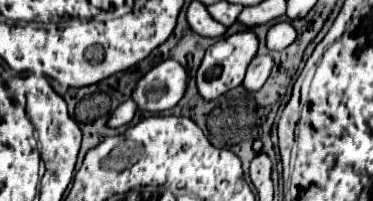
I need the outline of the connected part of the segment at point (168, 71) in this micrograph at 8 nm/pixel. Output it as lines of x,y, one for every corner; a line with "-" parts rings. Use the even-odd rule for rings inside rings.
165,59
155,65
145,77
139,79
133,101
143,111
167,111
173,109
187,89
187,69
175,59

